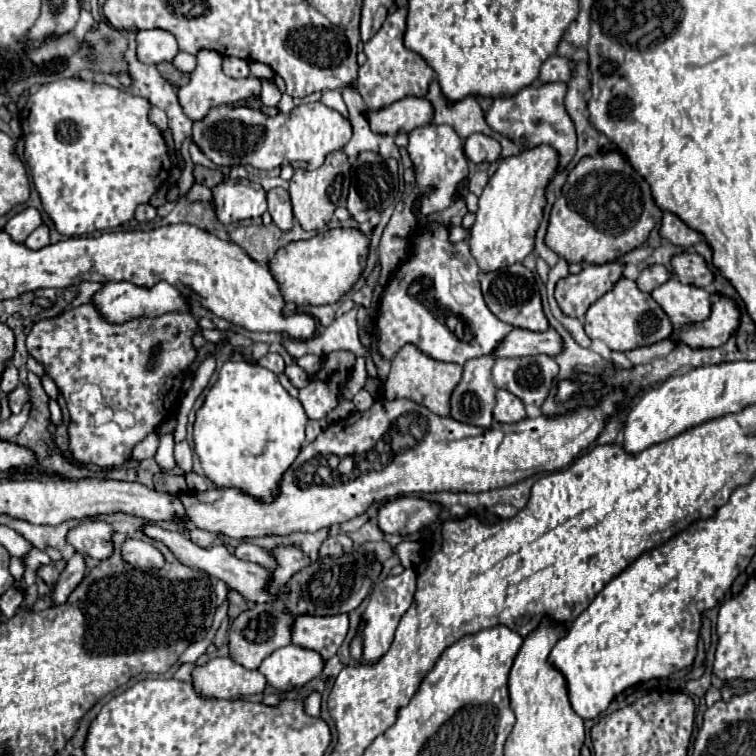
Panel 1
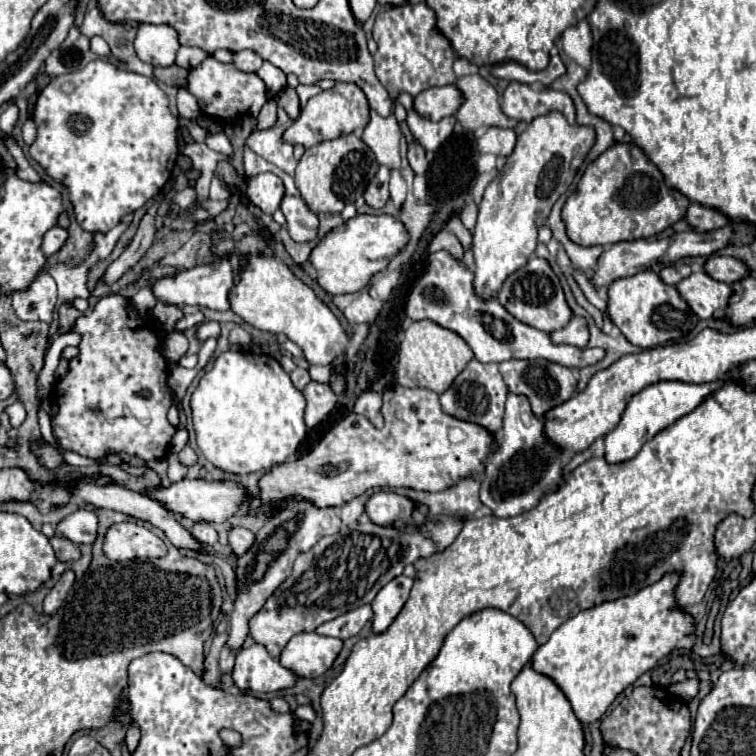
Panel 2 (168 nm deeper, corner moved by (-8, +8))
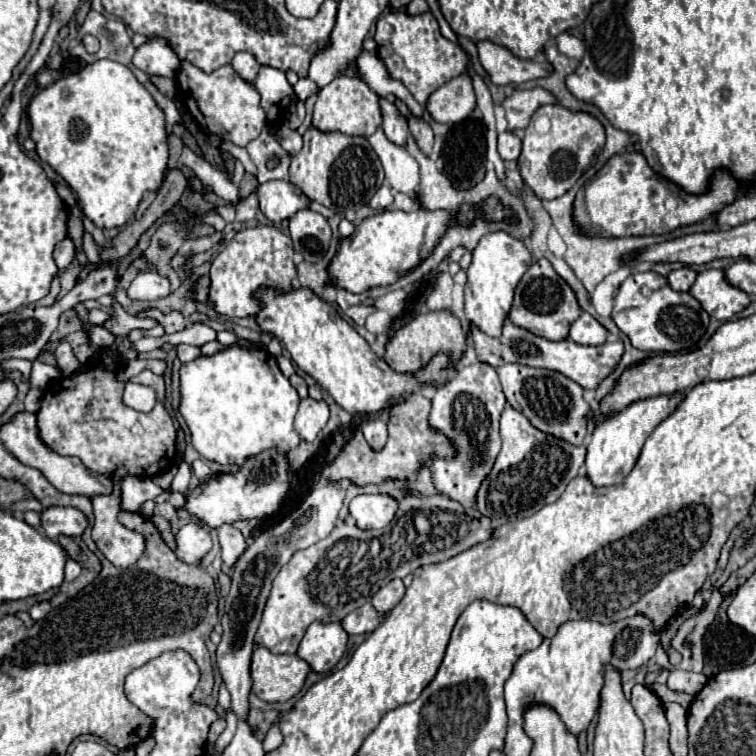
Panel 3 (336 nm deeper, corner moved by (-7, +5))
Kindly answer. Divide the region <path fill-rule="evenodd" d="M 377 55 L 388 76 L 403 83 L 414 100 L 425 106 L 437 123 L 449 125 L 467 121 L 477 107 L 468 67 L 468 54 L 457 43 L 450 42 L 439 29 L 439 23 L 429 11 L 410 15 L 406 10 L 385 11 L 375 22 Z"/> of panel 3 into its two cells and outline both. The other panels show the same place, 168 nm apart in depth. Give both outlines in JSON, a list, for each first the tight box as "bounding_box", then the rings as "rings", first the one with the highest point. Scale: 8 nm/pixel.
[{"bounding_box":[375,9,469,106],"rings":[[[404,9],[388,10],[379,16],[375,25],[377,55],[386,67],[388,76],[403,83],[420,105],[425,106],[436,89],[469,70],[465,49],[443,36],[439,23],[429,11],[410,15]]]},{"bounding_box":[425,72,476,125],"rings":[[[467,72],[436,89],[425,104],[434,121],[449,125],[467,121],[476,107],[476,94]]]}]

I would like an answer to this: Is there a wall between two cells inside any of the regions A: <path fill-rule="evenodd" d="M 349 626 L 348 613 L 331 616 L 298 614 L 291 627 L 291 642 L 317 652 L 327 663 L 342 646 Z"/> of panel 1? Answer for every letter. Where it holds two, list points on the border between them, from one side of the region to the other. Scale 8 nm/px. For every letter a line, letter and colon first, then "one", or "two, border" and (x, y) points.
A: one

